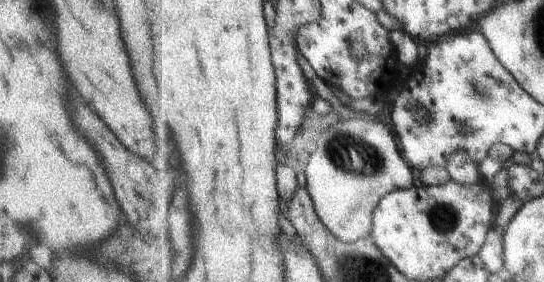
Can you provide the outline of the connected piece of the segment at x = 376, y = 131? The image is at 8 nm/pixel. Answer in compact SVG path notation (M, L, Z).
M341 118L322 134L316 151L304 168L307 187L315 201L319 216L331 232L346 243L356 243L373 234L374 216L385 196L399 189L415 188L413 168L407 164L406 155L401 154L402 149L399 148L397 141L397 136L384 123L363 118Z

